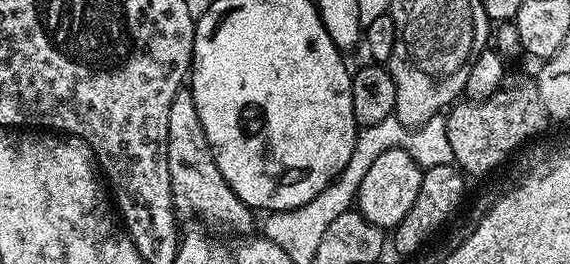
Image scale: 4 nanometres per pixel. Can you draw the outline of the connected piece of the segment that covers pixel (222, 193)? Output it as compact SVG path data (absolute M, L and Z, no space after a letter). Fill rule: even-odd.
M187 87L179 89L177 95L173 95L173 107L169 107L167 162L175 212L180 218L204 217L208 226L232 225L237 232L243 233L239 235L252 232L250 229L253 210L243 205L241 199L233 195L229 183L225 183L225 175L221 175L217 167L213 151L205 139L205 127L201 127L201 115L197 115L193 95Z

